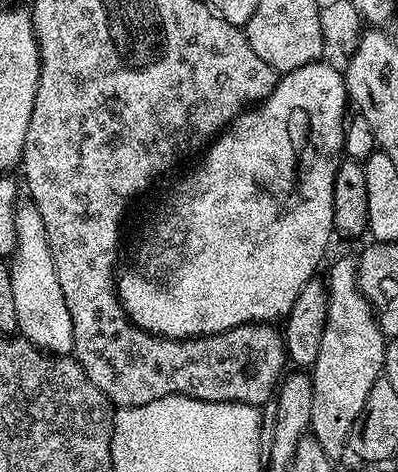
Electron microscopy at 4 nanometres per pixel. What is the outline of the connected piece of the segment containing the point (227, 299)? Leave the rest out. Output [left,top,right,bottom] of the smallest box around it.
[117,65,347,341]

